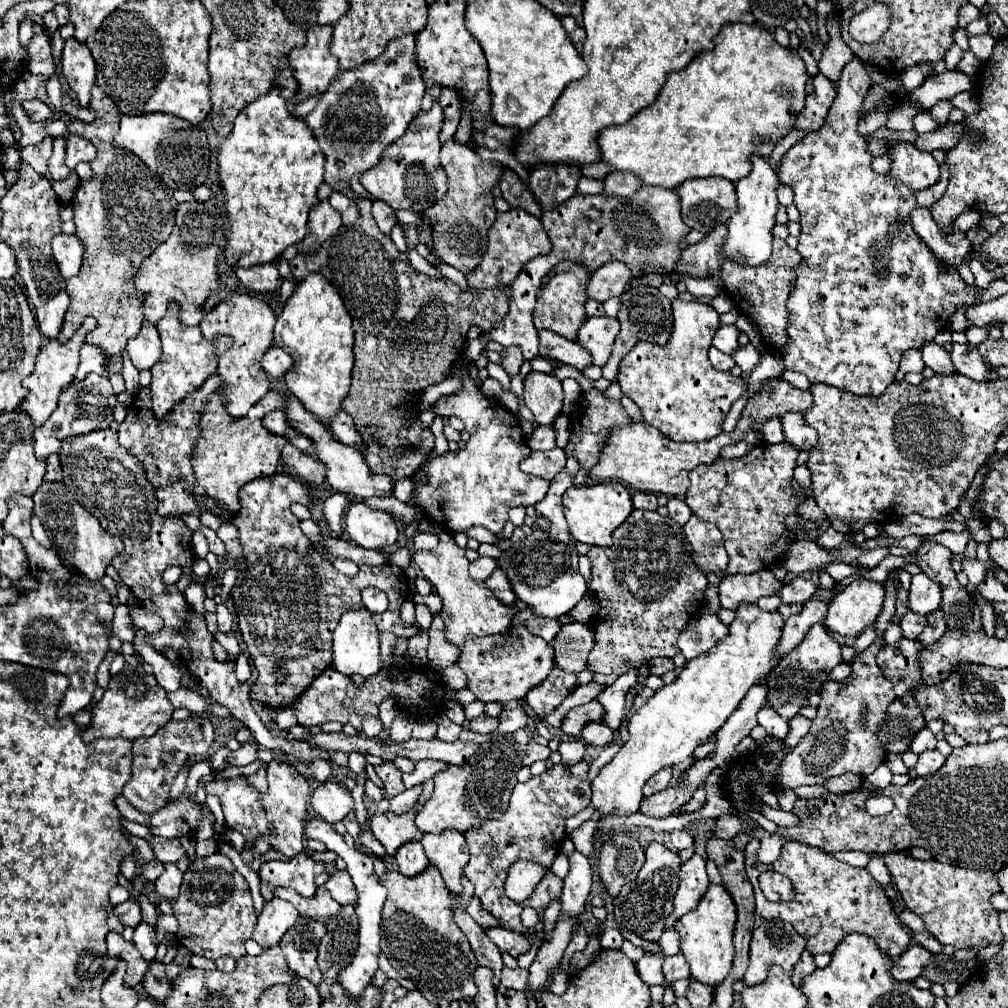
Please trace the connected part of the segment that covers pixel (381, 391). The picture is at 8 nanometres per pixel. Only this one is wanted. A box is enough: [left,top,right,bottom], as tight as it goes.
[291,199,507,481]

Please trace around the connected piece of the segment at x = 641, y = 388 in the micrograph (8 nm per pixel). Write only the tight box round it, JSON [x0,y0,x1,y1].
[617,299,747,441]

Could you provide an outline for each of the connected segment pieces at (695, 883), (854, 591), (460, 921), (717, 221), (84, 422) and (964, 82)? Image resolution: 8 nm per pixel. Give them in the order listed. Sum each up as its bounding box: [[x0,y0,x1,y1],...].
[[665,853,709,929],[823,577,885,637],[453,905,505,987],[675,177,737,235],[33,375,115,459],[909,71,975,109]]

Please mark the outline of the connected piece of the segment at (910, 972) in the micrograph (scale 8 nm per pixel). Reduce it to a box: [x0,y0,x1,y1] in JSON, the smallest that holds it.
[891,945,933,981]

